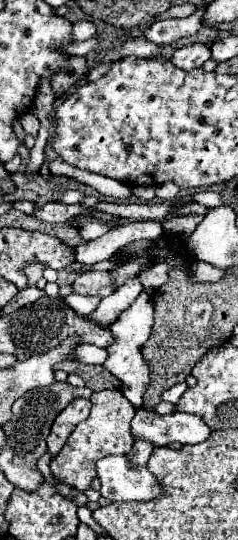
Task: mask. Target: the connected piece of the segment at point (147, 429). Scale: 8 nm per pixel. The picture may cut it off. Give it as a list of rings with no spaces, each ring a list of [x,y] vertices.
[[[138,409],[132,419],[132,437],[146,439],[156,447],[170,443],[202,443],[210,435],[210,427],[198,415],[172,413],[158,415],[148,409]]]

